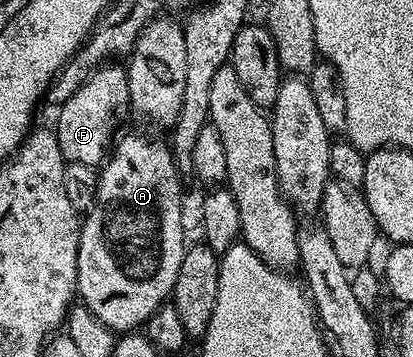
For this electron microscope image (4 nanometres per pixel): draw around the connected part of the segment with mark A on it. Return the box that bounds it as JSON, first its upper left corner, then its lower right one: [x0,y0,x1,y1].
[77,132,185,334]

